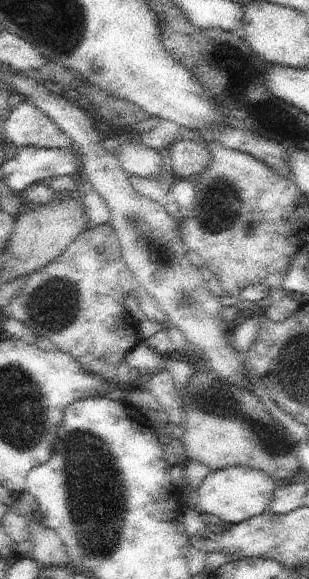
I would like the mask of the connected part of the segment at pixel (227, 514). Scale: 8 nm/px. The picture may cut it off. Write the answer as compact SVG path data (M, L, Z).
M232 466L232 468L224 468L224 470L214 470L202 480L202 484L198 488L196 508L202 514L214 514L222 522L236 526L240 522L246 522L246 520L266 512L272 502L274 490L278 486L280 486L280 482L270 478L266 472L254 470L250 466Z

